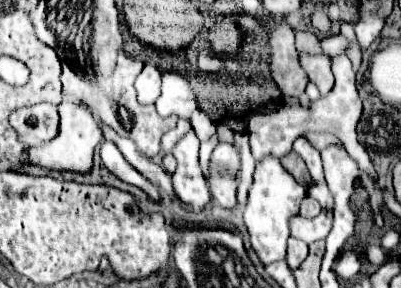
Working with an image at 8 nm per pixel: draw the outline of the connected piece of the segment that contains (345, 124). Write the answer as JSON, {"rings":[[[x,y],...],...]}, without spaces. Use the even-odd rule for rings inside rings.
{"rings":[[[336,55],[332,59],[332,73],[336,77],[334,89],[326,95],[320,97],[318,101],[310,103],[310,109],[306,107],[286,107],[282,105],[278,111],[272,113],[260,113],[254,115],[248,123],[248,135],[250,135],[250,147],[252,147],[252,157],[256,161],[262,161],[264,157],[276,157],[282,159],[292,151],[292,143],[306,131],[322,131],[322,133],[334,133],[346,147],[348,155],[358,163],[358,169],[368,175],[374,183],[378,183],[378,175],[374,171],[374,165],[364,149],[364,145],[358,141],[356,135],[356,125],[362,117],[362,99],[356,89],[356,77],[350,65],[350,59],[346,55]]]}

